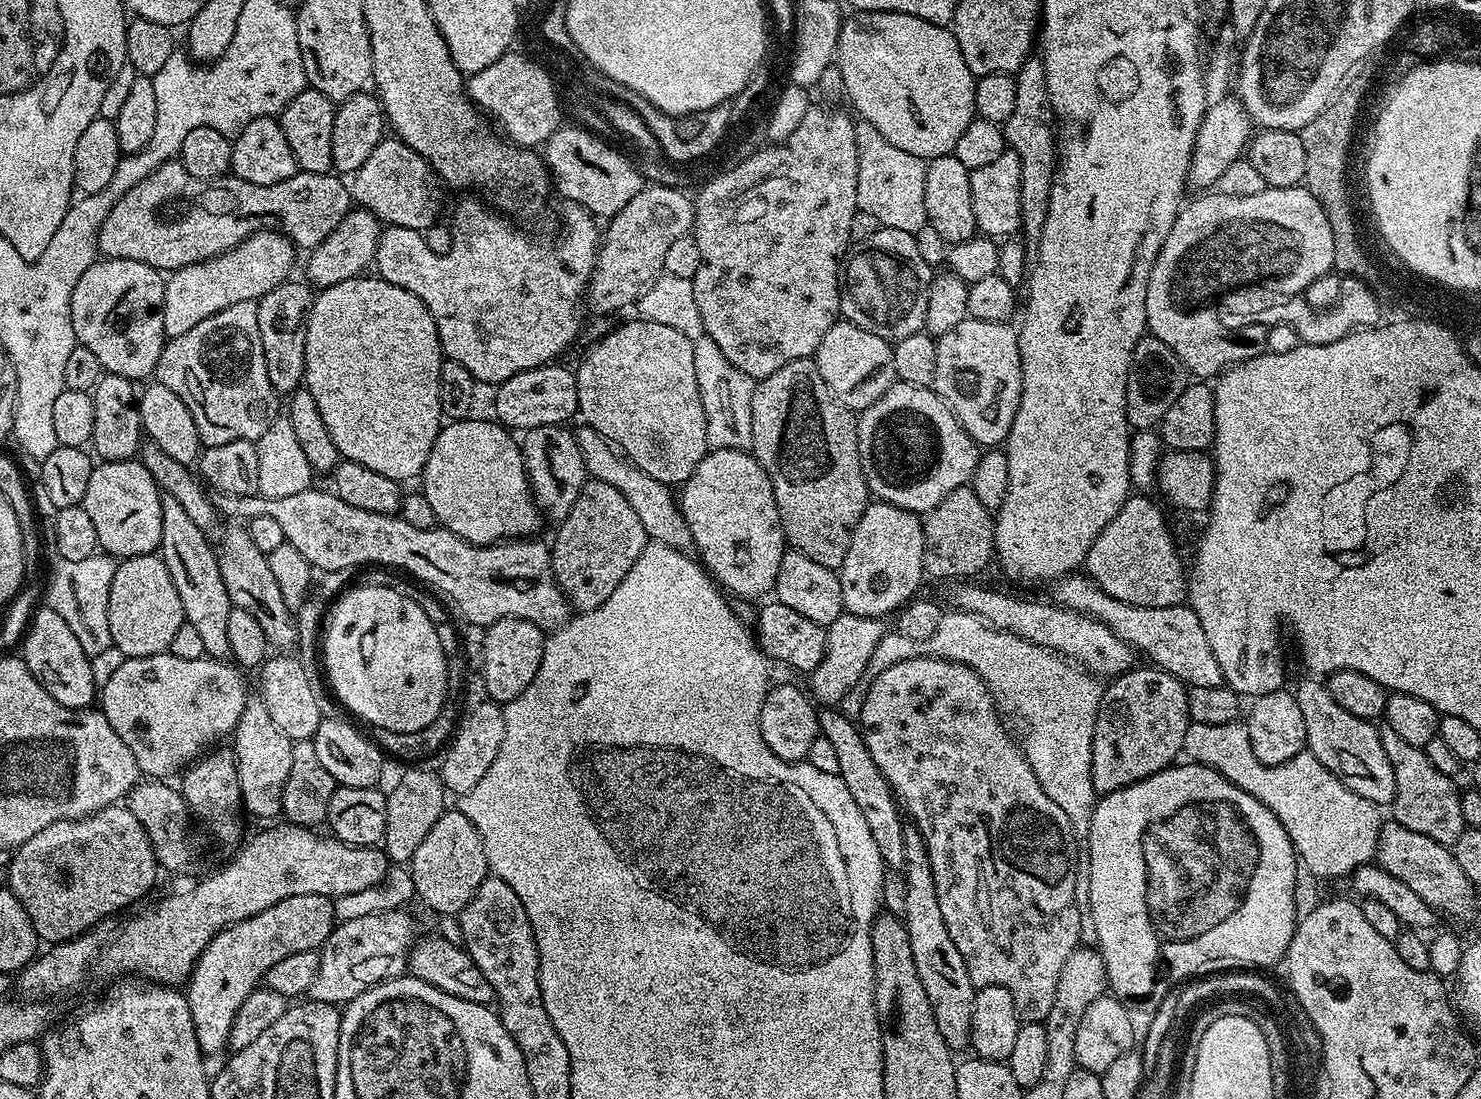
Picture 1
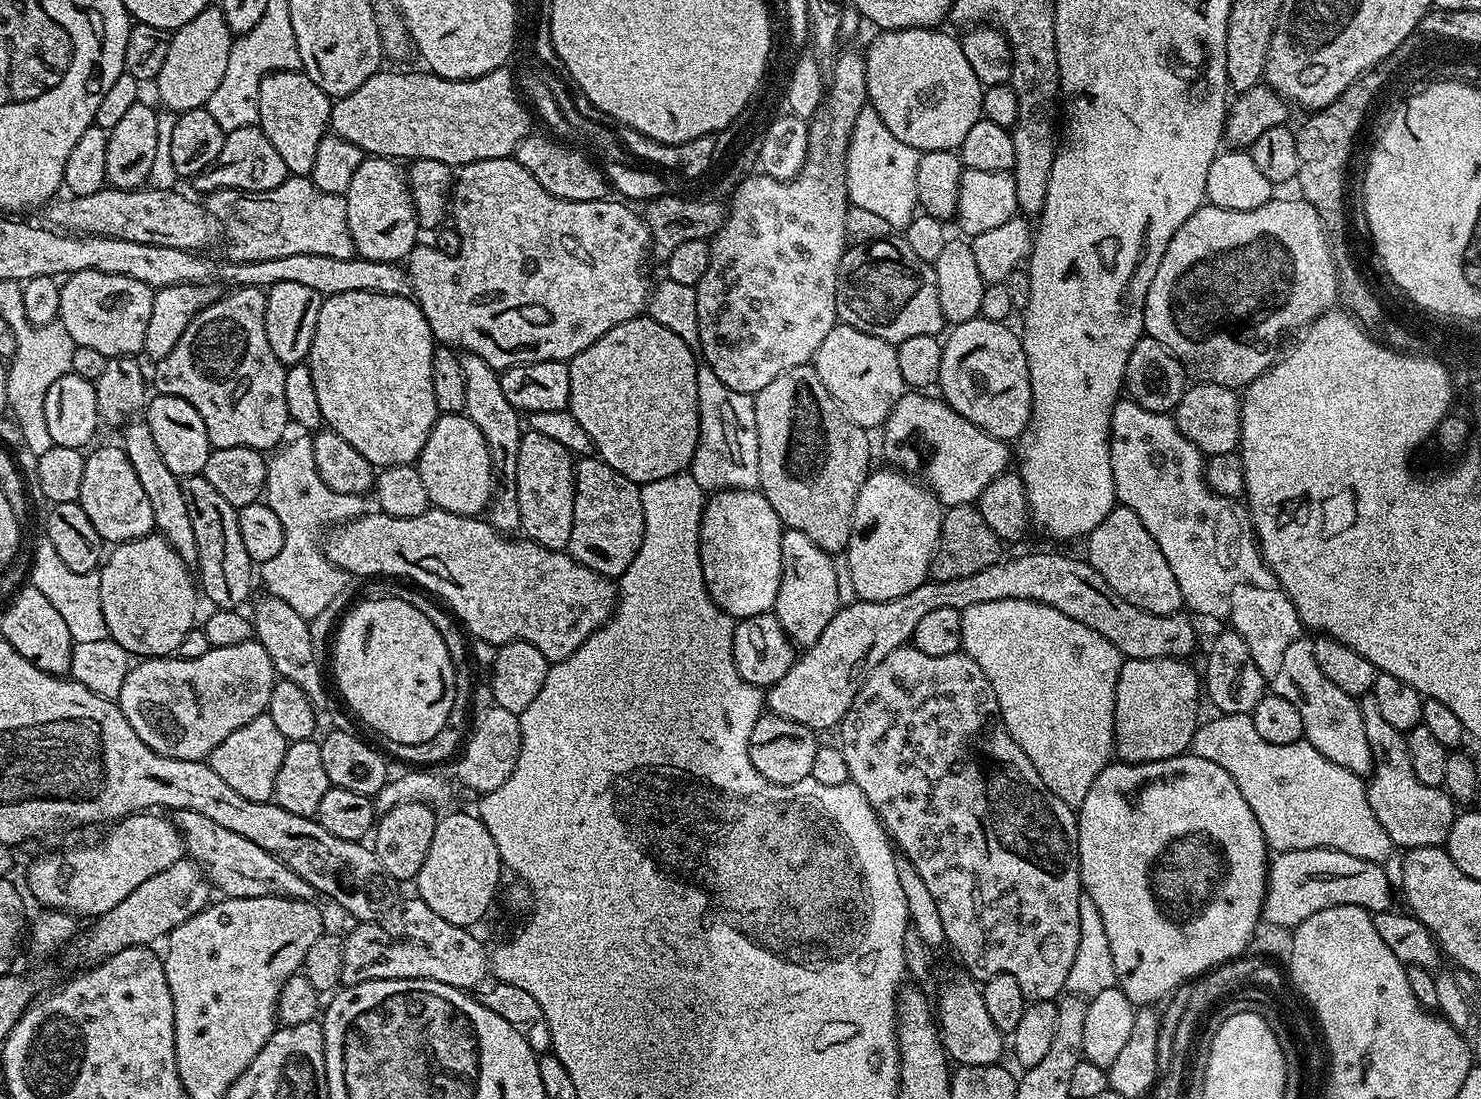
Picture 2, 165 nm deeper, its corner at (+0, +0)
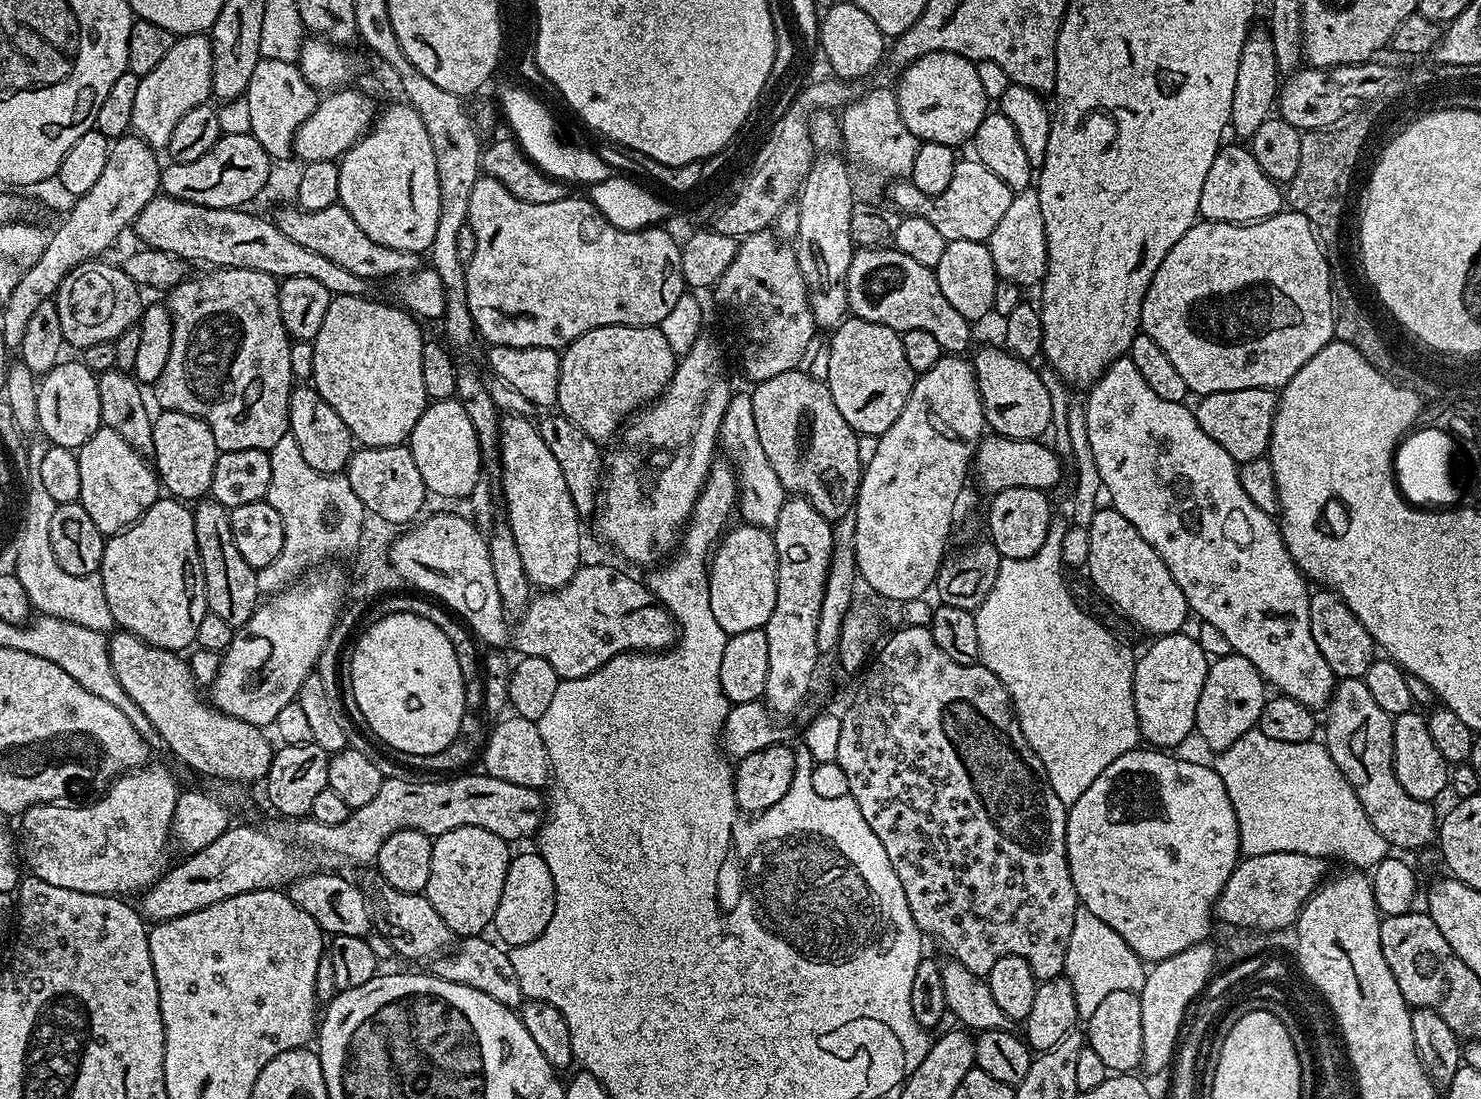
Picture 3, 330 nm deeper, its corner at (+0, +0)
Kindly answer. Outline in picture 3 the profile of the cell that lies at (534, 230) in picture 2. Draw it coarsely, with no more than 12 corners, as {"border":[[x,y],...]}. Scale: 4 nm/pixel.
{"border":[[470,194],[466,298],[489,345],[659,326],[686,295],[663,226],[588,198]]}

